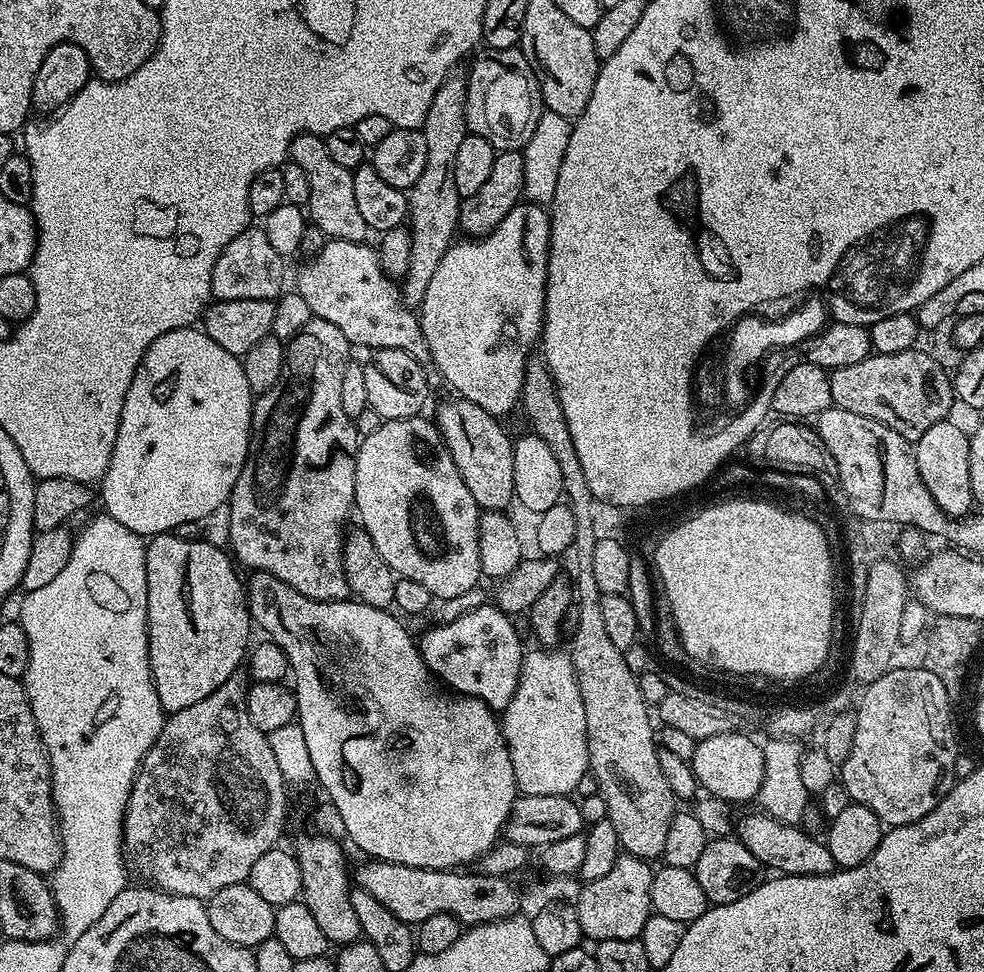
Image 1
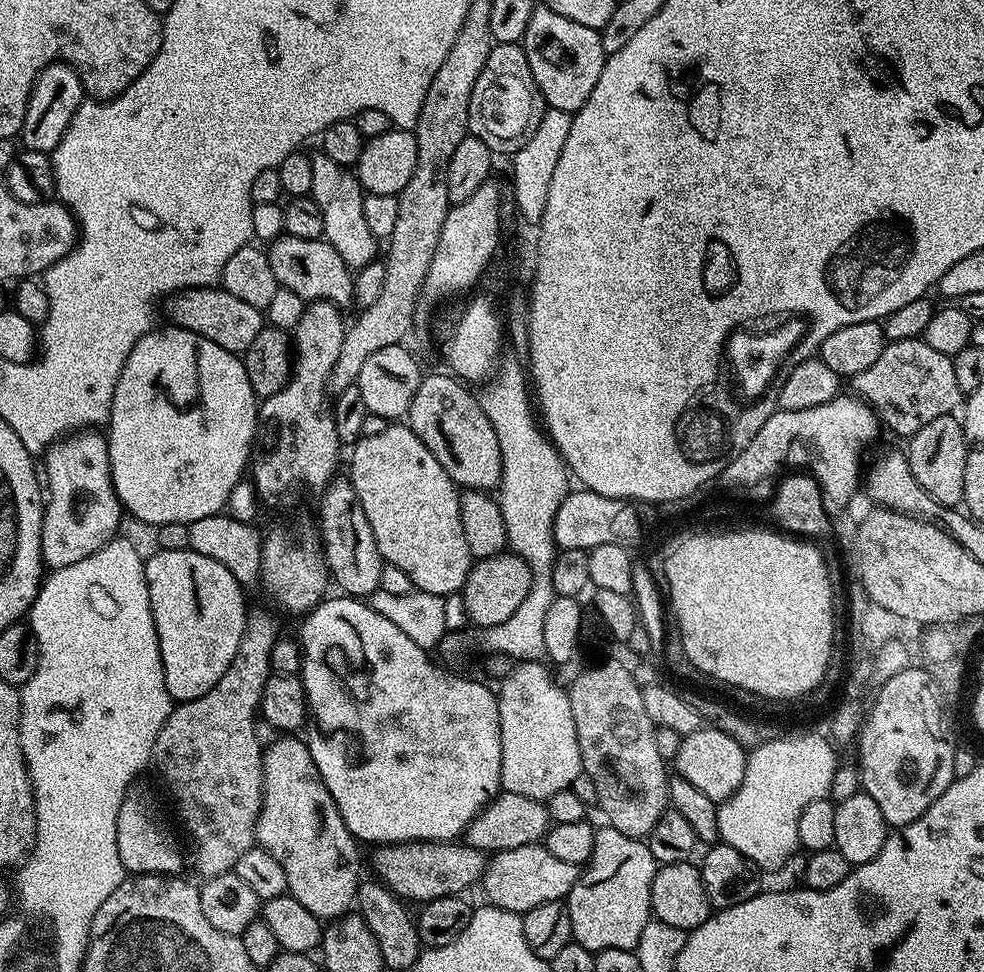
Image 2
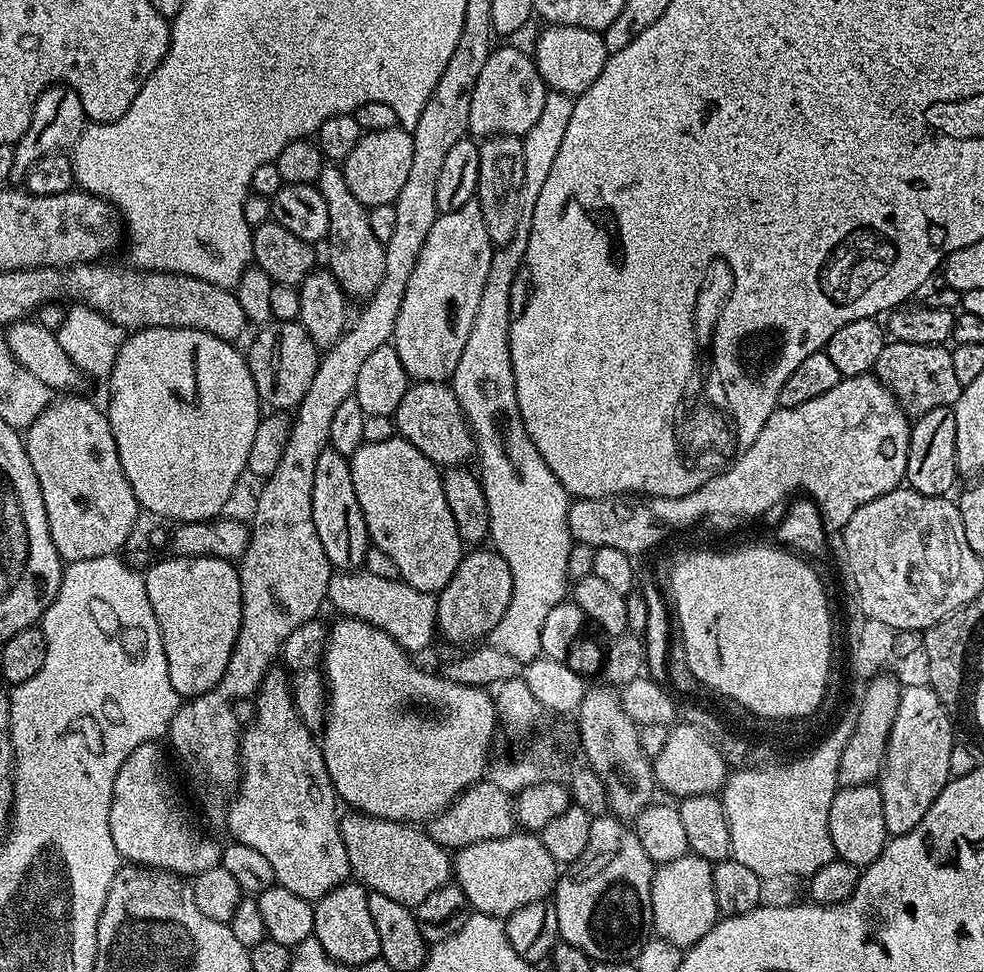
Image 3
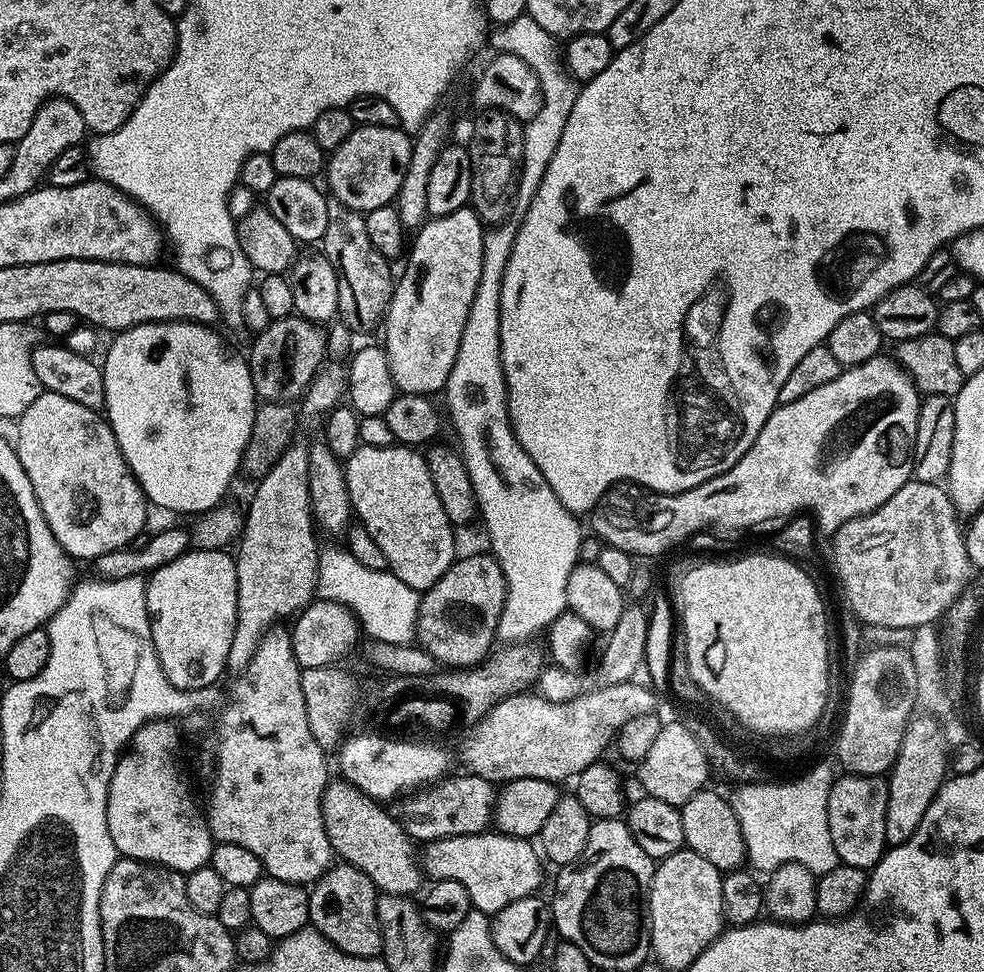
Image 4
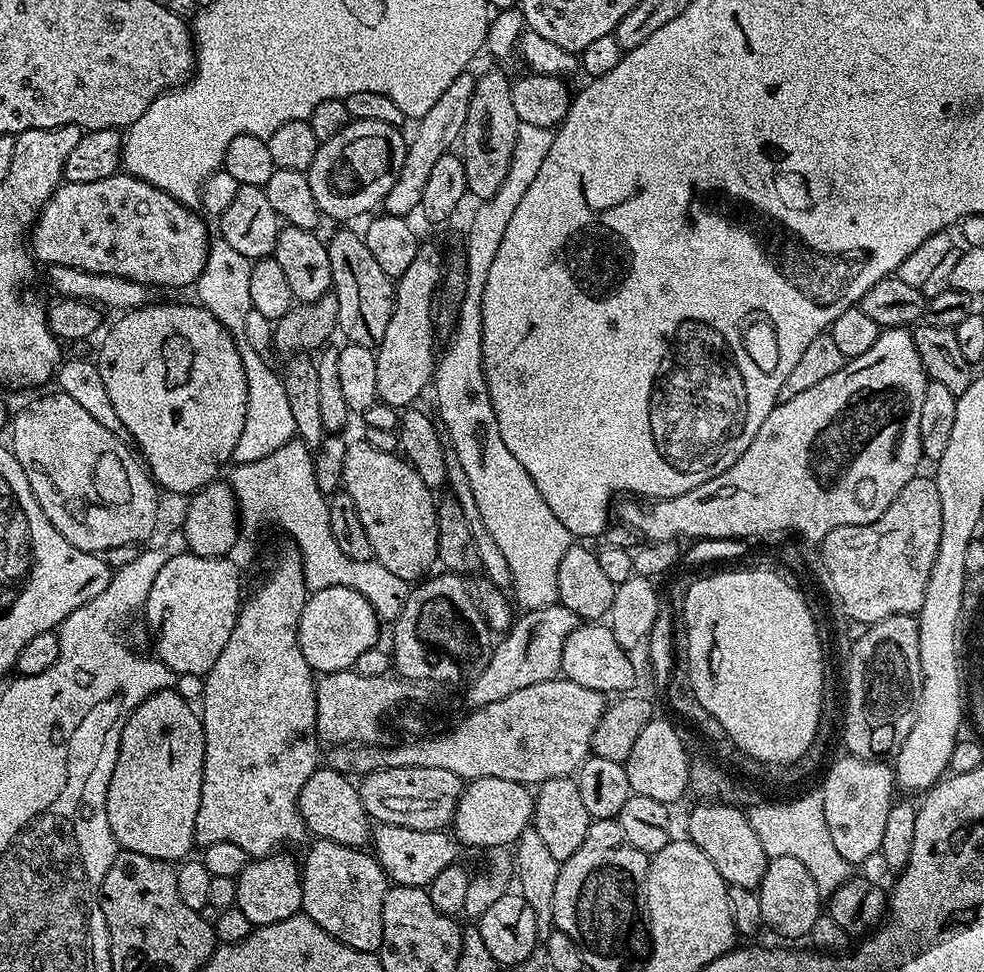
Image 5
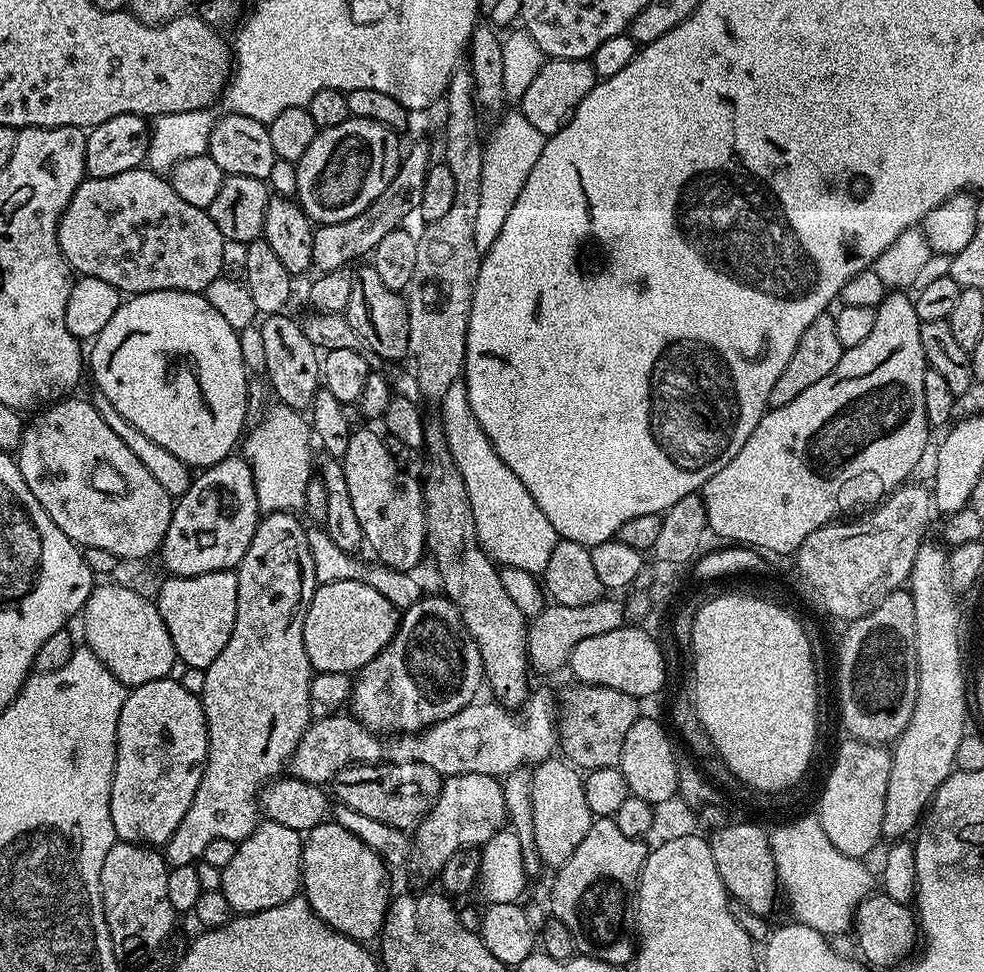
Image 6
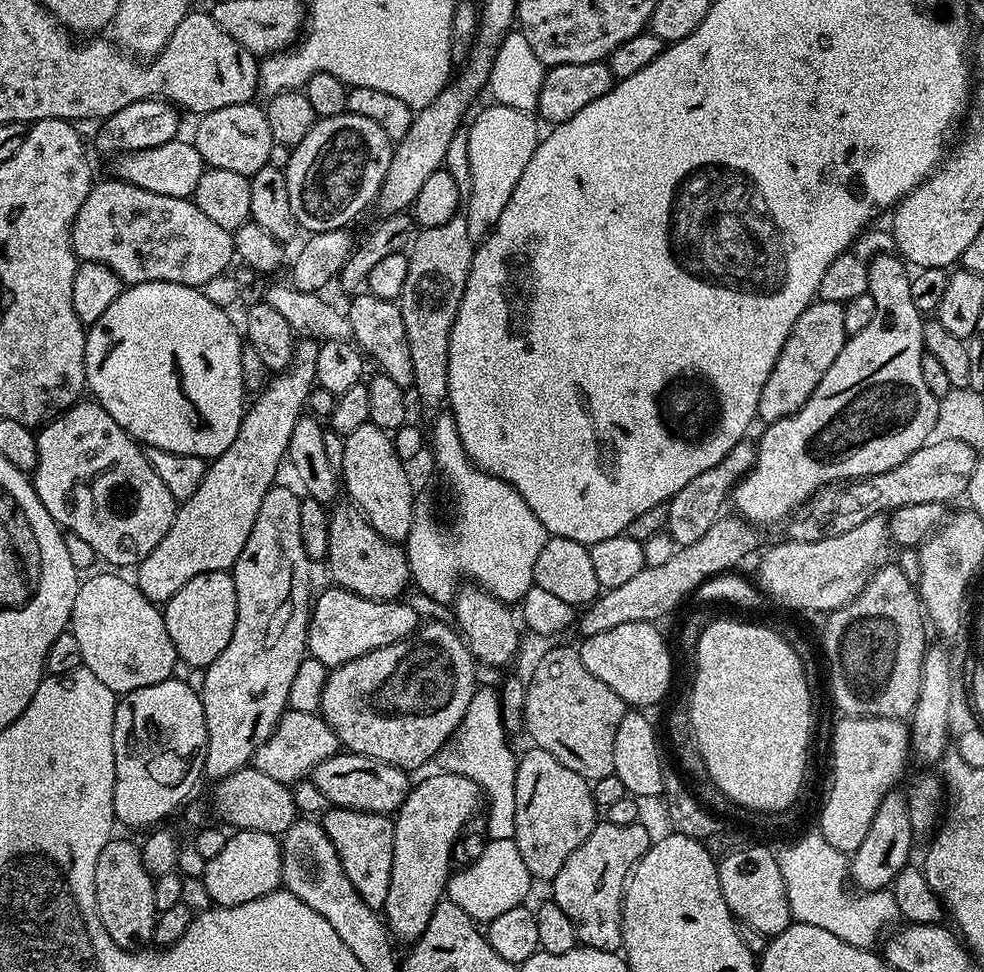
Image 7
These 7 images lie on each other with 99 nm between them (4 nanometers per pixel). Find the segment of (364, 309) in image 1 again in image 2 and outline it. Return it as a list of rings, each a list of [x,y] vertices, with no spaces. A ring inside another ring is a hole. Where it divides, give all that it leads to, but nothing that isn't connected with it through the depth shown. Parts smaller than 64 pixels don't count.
[[[285,234],[271,241],[266,251],[279,287],[294,290],[294,294],[298,294],[298,298],[305,302],[330,300],[337,306],[353,303],[353,269],[348,268],[342,258],[338,258],[338,250],[334,250],[327,240],[307,240]]]

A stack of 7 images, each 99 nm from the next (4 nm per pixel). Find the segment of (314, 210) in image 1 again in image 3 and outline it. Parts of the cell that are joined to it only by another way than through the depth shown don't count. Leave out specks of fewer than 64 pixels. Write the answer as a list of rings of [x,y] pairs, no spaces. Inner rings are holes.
[[[325,166],[318,181],[322,198],[326,198],[326,210],[330,214],[330,226],[326,237],[328,244],[327,271],[340,284],[345,297],[356,302],[367,301],[368,297],[378,290],[378,282],[382,282],[386,270],[385,241],[374,238],[374,230],[370,230],[368,209],[354,194],[350,194],[350,186],[346,186],[343,167]]]

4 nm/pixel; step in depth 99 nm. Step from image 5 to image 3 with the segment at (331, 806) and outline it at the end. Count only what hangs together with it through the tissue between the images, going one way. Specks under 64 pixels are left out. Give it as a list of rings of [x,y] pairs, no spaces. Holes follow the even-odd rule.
[[[349,811],[340,816],[342,842],[346,842],[346,856],[350,858],[351,875],[363,884],[369,892],[386,894],[402,906],[415,910],[434,890],[449,883],[454,876],[454,860],[449,849],[430,838],[423,827],[403,820],[383,820],[377,816],[367,816],[364,812]]]

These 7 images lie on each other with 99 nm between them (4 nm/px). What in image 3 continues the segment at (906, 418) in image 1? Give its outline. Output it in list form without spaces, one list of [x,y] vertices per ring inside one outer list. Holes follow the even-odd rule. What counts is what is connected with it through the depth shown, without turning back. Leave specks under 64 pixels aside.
[[[893,339],[885,343],[882,354],[878,354],[874,375],[896,395],[900,407],[912,418],[935,408],[955,405],[962,387],[954,374],[954,358],[951,351],[938,344],[919,345]]]

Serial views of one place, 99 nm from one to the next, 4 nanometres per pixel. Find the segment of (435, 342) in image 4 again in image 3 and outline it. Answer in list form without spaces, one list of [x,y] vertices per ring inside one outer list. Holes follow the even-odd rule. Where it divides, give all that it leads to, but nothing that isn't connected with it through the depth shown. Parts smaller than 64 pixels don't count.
[[[475,198],[466,202],[466,206],[458,206],[458,210],[439,213],[434,226],[430,226],[422,254],[418,254],[410,282],[406,282],[402,310],[398,310],[398,322],[390,341],[398,358],[402,358],[406,374],[413,381],[444,382],[452,377],[454,370],[458,370],[458,361],[462,359],[462,350],[466,350],[474,326],[474,314],[478,314],[478,302],[486,287],[486,274],[490,274],[493,251],[492,239],[490,234],[486,234],[486,222],[482,222],[482,210]]]

